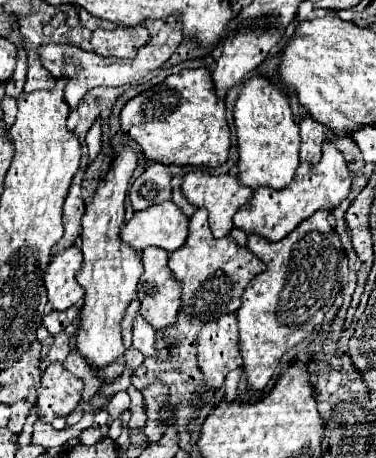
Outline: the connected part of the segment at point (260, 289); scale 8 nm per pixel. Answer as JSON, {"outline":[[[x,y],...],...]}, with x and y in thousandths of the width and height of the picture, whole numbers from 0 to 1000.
{"outline":[[[880,459],[838,463],[731,533],[710,528],[699,515],[662,515],[657,541],[710,581],[705,594],[684,598],[657,620],[646,664],[630,677],[646,808],[657,817],[662,852],[699,852],[715,838],[747,777],[811,742],[832,716],[859,703],[859,690],[907,633],[918,546],[907,528],[886,528],[886,493],[875,476]]]}

